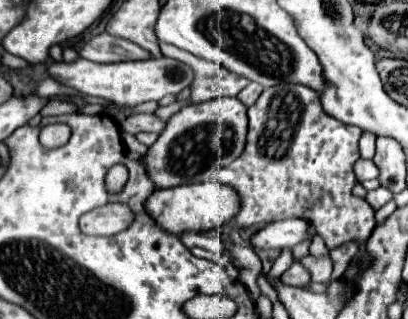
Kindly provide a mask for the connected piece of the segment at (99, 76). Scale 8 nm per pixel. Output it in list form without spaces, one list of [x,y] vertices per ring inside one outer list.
[[[151,58],[141,62],[119,62],[119,64],[93,64],[89,60],[75,60],[71,64],[53,62],[49,66],[49,76],[59,79],[61,84],[67,84],[81,94],[105,98],[119,106],[137,106],[149,100],[159,102],[163,96],[179,94],[183,88],[191,86],[193,70],[171,58]]]

